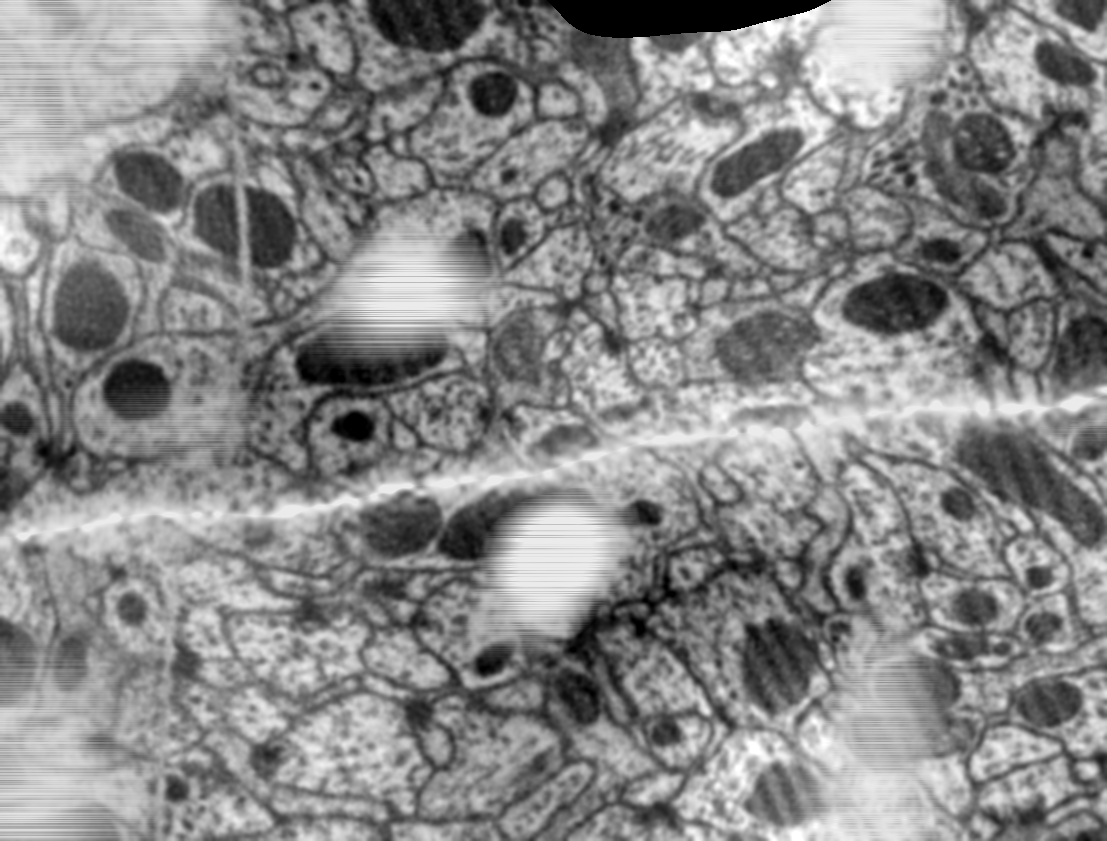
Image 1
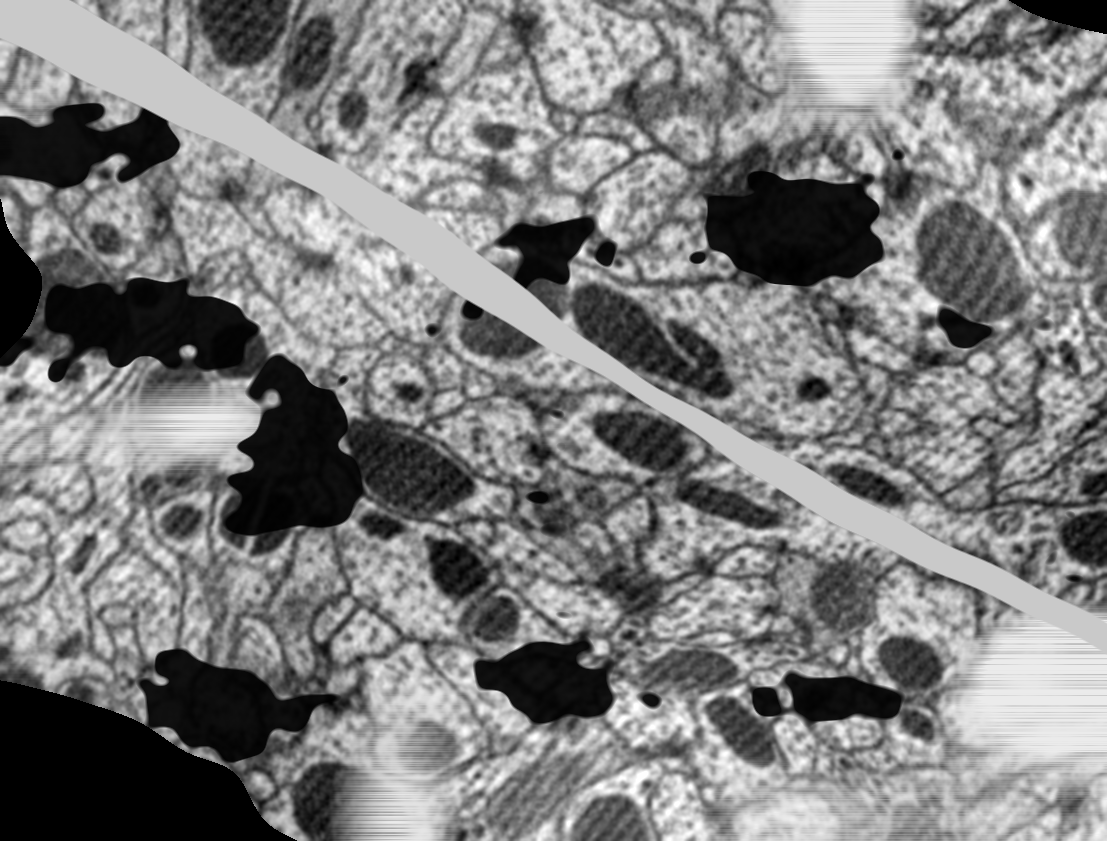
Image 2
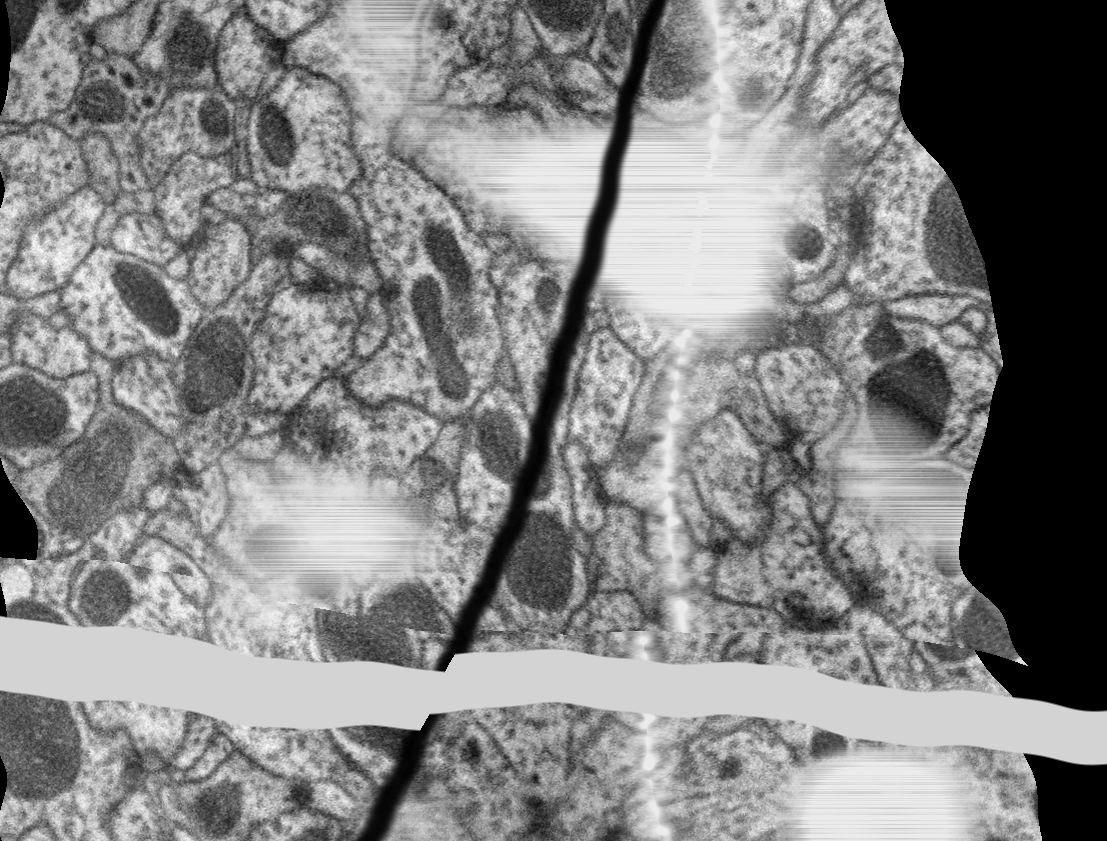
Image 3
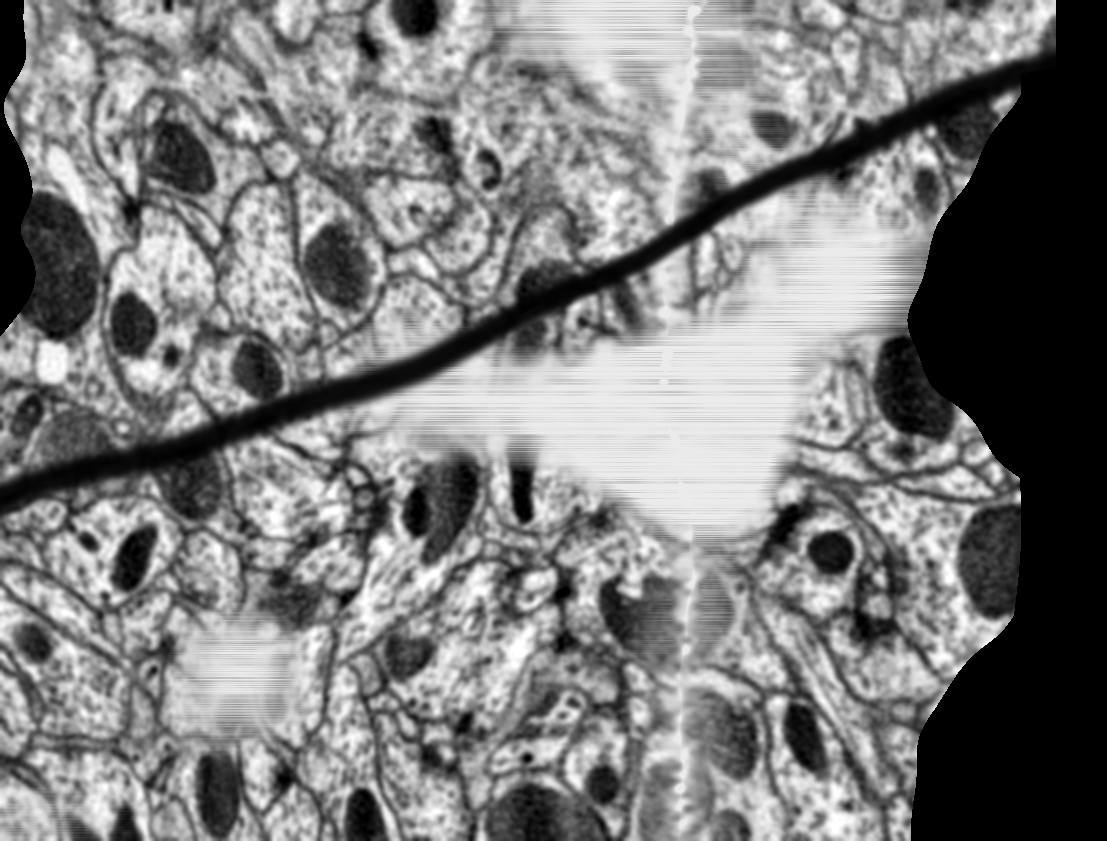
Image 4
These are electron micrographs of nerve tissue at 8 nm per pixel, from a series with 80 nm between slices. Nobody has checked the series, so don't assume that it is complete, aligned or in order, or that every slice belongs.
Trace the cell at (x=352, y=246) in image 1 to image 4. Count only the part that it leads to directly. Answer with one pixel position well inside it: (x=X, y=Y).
(x=189, y=158)

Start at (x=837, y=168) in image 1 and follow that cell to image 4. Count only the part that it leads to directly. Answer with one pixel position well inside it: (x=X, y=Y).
(x=142, y=620)

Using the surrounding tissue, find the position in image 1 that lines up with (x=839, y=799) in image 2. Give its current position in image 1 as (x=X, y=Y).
(x=891, y=131)

